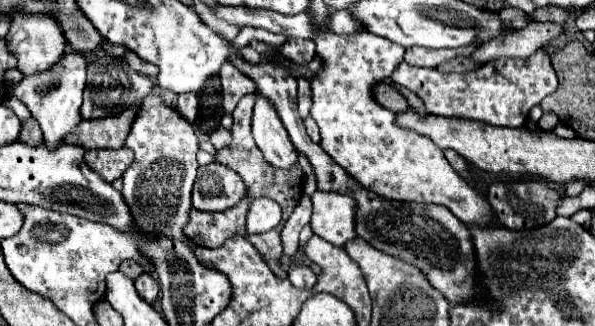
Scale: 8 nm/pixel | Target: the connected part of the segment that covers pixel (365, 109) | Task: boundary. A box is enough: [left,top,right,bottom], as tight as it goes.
[310,32,498,228]

